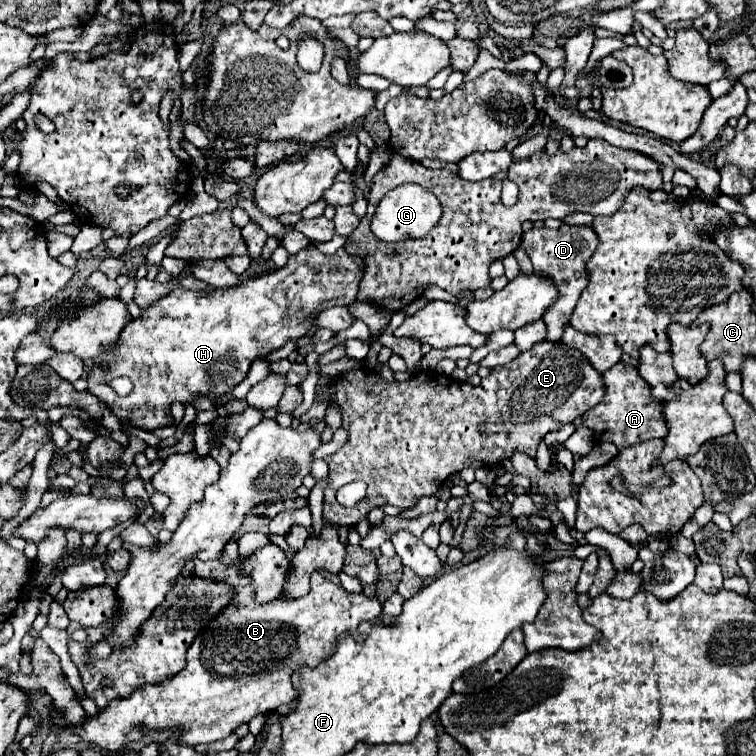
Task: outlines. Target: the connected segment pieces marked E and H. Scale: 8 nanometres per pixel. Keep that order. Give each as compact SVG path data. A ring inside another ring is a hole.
M541 342L527 352L521 352L503 368L493 368L479 386L449 380L447 376L439 376L435 370L421 370L407 382L385 382L373 368L359 366L357 370L353 368L343 374L331 386L317 388L317 392L327 396L329 406L337 406L341 410L343 428L347 430L347 444L325 458L329 464L329 480L325 486L323 516L337 526L349 526L357 524L371 508L381 504L411 508L419 498L433 496L451 474L465 468L495 468L515 452L535 458L541 438L599 404L605 396L605 386L601 382L601 374L581 356L581 352L569 346L565 348L561 342ZM513 396L517 396L517 416L513 416L513 408L509 408L509 400L513 400ZM481 422L485 422L485 430L479 428ZM353 480L367 482L367 496L355 508L343 508L335 500L335 492Z
M309 244L305 250L291 256L281 270L263 274L259 278L251 278L239 286L215 292L195 292L177 288L177 292L169 292L165 300L157 300L157 304L145 308L139 318L129 320L129 324L121 330L119 338L115 340L113 348L105 352L105 356L95 358L95 366L87 376L87 392L95 394L101 402L105 402L121 424L145 430L173 426L173 402L193 404L195 396L205 396L209 400L223 398L247 376L249 364L257 356L275 352L289 340L297 342L311 328L317 312L331 306L347 306L355 302L363 268L363 260L357 256L349 256L345 248L339 248L335 254L327 256L321 254L313 244ZM119 376L127 376L133 382L131 394L119 396L111 388L111 380Z

